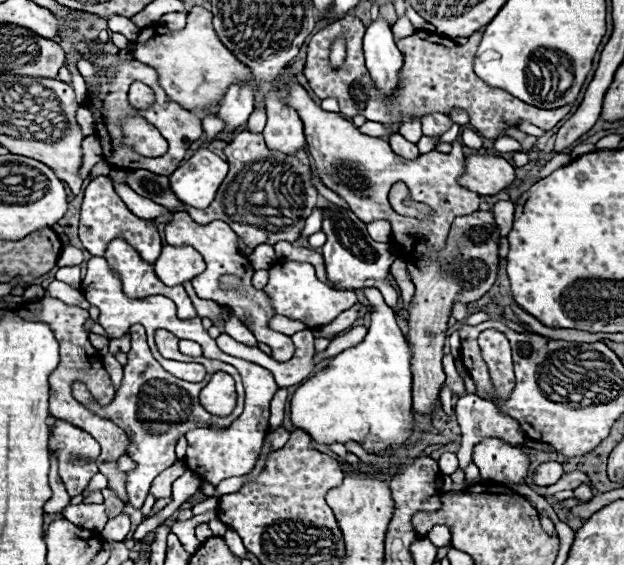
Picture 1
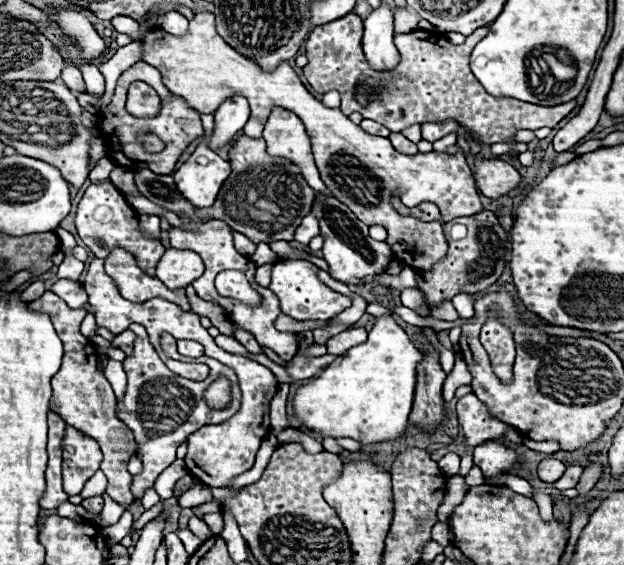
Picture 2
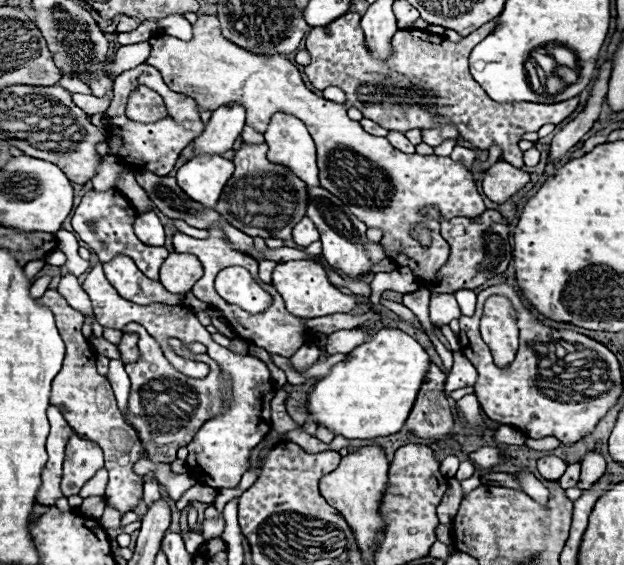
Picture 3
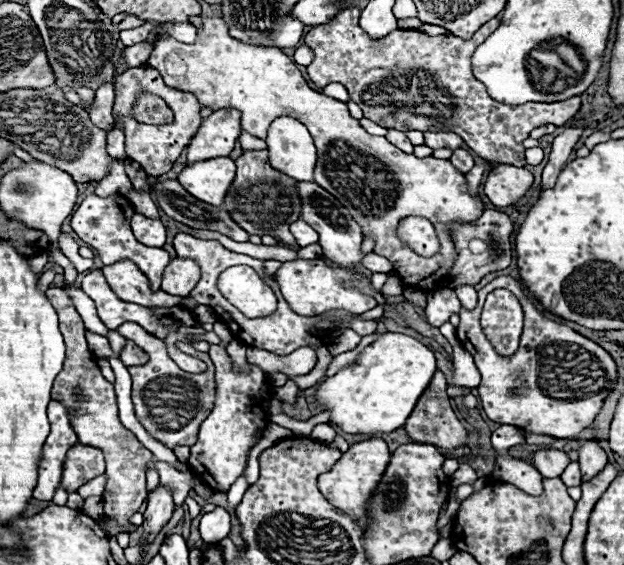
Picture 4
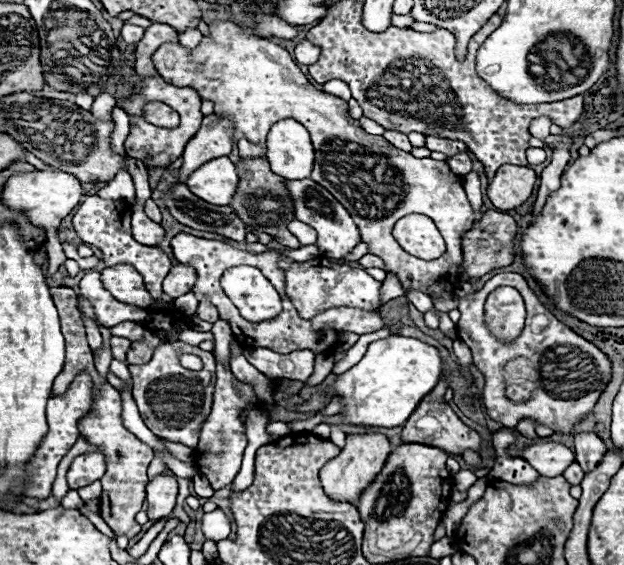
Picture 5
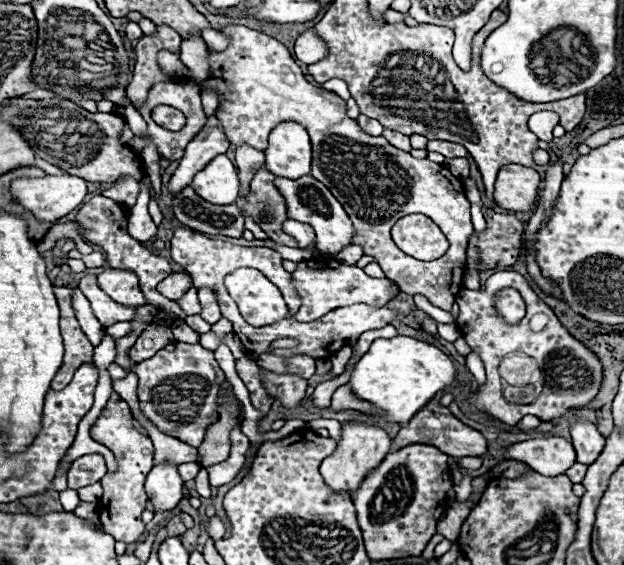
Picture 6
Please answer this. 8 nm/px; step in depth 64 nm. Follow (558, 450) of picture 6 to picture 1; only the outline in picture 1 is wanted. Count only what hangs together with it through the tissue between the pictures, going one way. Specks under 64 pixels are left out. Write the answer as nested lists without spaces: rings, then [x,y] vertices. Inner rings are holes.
[[[544,462],[544,464],[540,464],[536,468],[534,482],[538,486],[552,486],[552,484],[556,484],[560,480],[562,474],[564,474],[562,464],[558,464],[558,462]]]

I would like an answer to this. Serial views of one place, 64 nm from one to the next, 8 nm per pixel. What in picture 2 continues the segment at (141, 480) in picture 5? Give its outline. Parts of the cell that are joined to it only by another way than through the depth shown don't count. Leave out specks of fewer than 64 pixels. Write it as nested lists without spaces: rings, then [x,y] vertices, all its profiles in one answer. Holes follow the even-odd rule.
[[[44,292],[38,300],[30,302],[32,310],[50,314],[54,328],[60,336],[60,340],[64,342],[64,360],[62,360],[62,368],[58,370],[58,374],[54,374],[52,378],[52,398],[50,398],[50,408],[60,414],[64,418],[64,422],[68,426],[74,426],[76,430],[84,432],[86,436],[94,438],[104,454],[102,460],[102,472],[108,476],[108,488],[106,494],[122,504],[124,508],[128,508],[134,502],[134,494],[130,490],[132,486],[132,474],[128,472],[126,464],[130,458],[136,456],[136,442],[134,442],[134,434],[128,426],[122,424],[122,420],[116,416],[116,398],[114,392],[110,388],[110,382],[106,380],[106,376],[98,370],[98,352],[94,346],[90,346],[90,340],[86,336],[80,334],[80,322],[86,316],[84,308],[68,308],[66,302],[62,302],[62,298],[58,298],[54,292]]]

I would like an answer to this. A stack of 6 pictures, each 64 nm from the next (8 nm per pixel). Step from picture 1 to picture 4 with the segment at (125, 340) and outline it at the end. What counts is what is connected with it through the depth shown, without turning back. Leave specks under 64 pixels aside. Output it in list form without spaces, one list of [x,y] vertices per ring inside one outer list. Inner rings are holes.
[[[132,340],[126,342],[122,354],[120,354],[120,360],[126,364],[126,366],[134,366],[134,364],[146,364],[148,362],[148,354],[136,346]]]

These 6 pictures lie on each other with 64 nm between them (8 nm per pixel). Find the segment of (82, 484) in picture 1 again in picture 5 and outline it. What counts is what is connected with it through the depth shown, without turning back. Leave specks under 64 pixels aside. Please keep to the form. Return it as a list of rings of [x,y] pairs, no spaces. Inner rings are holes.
[[[90,452],[90,454],[80,454],[74,458],[70,464],[70,470],[66,474],[70,490],[78,490],[82,486],[88,486],[94,480],[100,480],[102,474],[106,472],[104,456],[100,452]]]

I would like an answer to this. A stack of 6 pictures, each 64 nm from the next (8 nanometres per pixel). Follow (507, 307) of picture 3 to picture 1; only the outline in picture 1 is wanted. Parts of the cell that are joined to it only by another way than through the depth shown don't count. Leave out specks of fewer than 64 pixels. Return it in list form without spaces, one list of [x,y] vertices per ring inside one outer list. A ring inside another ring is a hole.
[[[488,328],[480,332],[478,344],[482,348],[482,356],[488,364],[490,378],[498,390],[498,396],[508,396],[514,388],[514,370],[512,370],[512,348],[500,330]]]

